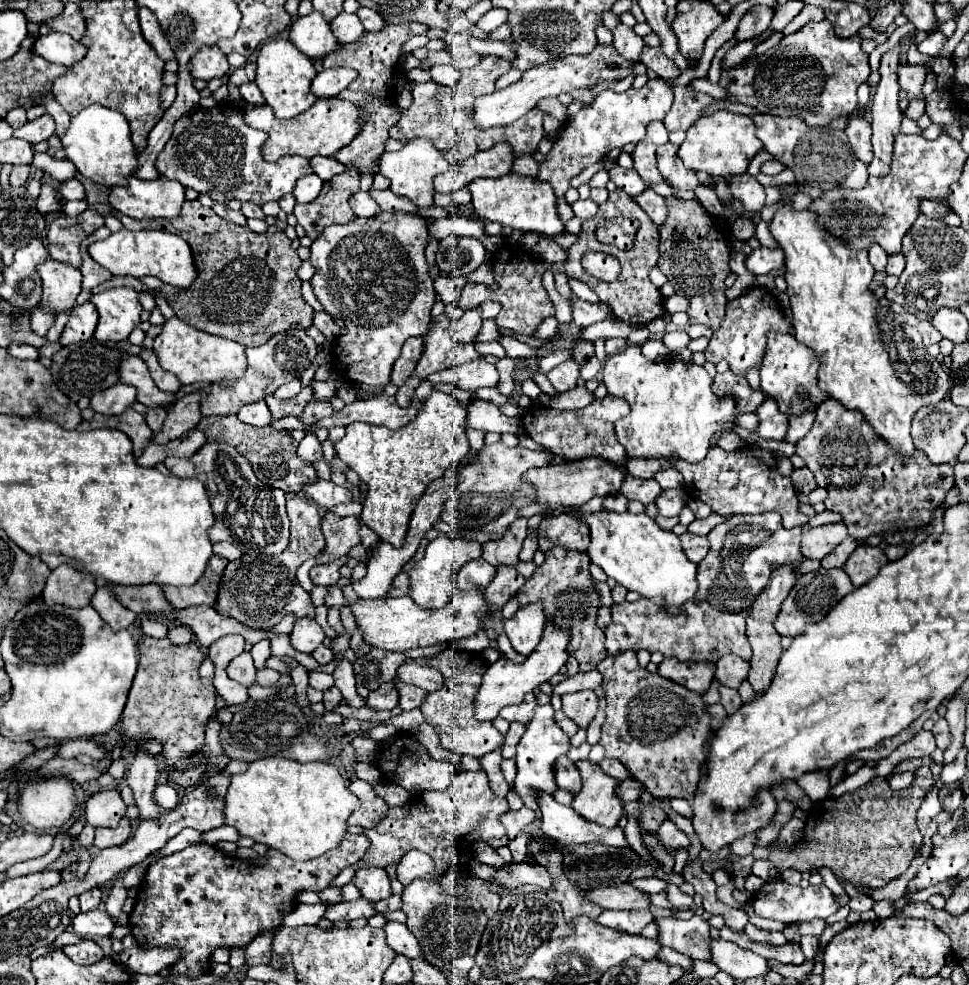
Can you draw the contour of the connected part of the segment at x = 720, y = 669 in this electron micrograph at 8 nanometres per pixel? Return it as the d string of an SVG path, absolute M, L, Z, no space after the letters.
M724 655L716 661L716 675L714 679L720 683L720 685L726 685L726 687L732 687L732 689L738 689L742 685L742 681L746 679L750 671L750 663L740 659L738 655Z

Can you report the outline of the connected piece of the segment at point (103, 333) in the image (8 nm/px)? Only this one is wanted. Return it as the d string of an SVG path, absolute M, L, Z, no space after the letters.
M112 287L92 295L90 301L100 313L94 333L98 341L126 341L132 329L140 323L142 305L132 287Z

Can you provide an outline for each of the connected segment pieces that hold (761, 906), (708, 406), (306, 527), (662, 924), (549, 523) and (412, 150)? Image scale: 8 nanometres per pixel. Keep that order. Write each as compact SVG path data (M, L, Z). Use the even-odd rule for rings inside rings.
M782 879L764 883L764 887L754 897L752 905L754 905L754 911L760 917L772 917L772 919L780 919L780 921L786 921L786 923L802 923L802 921L812 921L816 917L828 919L832 913L836 913L840 909L838 899L830 893L828 887L810 885L810 887L802 889L798 885L790 885L790 883L782 881Z
M626 345L624 351L612 355L606 361L604 371L602 371L602 381L608 387L608 393L624 397L630 403L630 413L616 423L616 437L618 437L620 445L626 449L626 457L628 459L632 459L632 457L662 457L662 459L670 461L672 455L676 455L678 459L684 459L688 463L702 461L710 449L712 437L722 429L736 427L734 397L732 395L718 397L710 389L712 379L703 366L694 365L693 362L683 363L674 360L648 361L640 349L642 349L640 345Z
M304 493L288 495L286 511L292 521L288 547L280 555L244 555L238 561L230 561L222 575L216 611L234 617L250 629L268 629L280 623L286 613L296 613L298 617L314 617L312 597L298 583L296 571L306 559L316 557L326 549L326 539L320 529L322 517L318 513L318 505L314 505Z
M694 915L686 921L676 917L656 917L658 941L666 947L672 947L692 959L710 959L710 927L708 923Z
M570 515L544 517L538 527L538 547L548 551L550 547L566 547L586 551L590 545L590 531L582 519Z
M412 139L400 151L396 151L396 153L386 151L380 157L380 173L392 181L390 191L396 195L408 197L416 207L430 207L432 205L432 197L434 197L432 179L438 173L446 173L448 169L450 169L450 163L442 155L442 151L438 151L434 147L434 143L430 143L428 139Z

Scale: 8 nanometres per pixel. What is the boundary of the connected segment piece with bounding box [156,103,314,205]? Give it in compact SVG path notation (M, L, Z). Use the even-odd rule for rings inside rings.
M224 103L224 107L218 105L212 109L200 109L196 113L182 115L174 123L174 133L156 159L156 169L162 177L180 181L184 187L196 189L198 193L206 193L216 203L226 205L228 201L238 199L238 201L254 201L256 205L264 205L266 201L272 201L272 199L278 201L282 195L286 195L294 189L294 185L300 177L314 173L310 159L306 159L306 157L282 157L276 163L268 163L260 153L266 139L268 139L266 131L260 131L260 129L246 125L244 111L236 105Z

